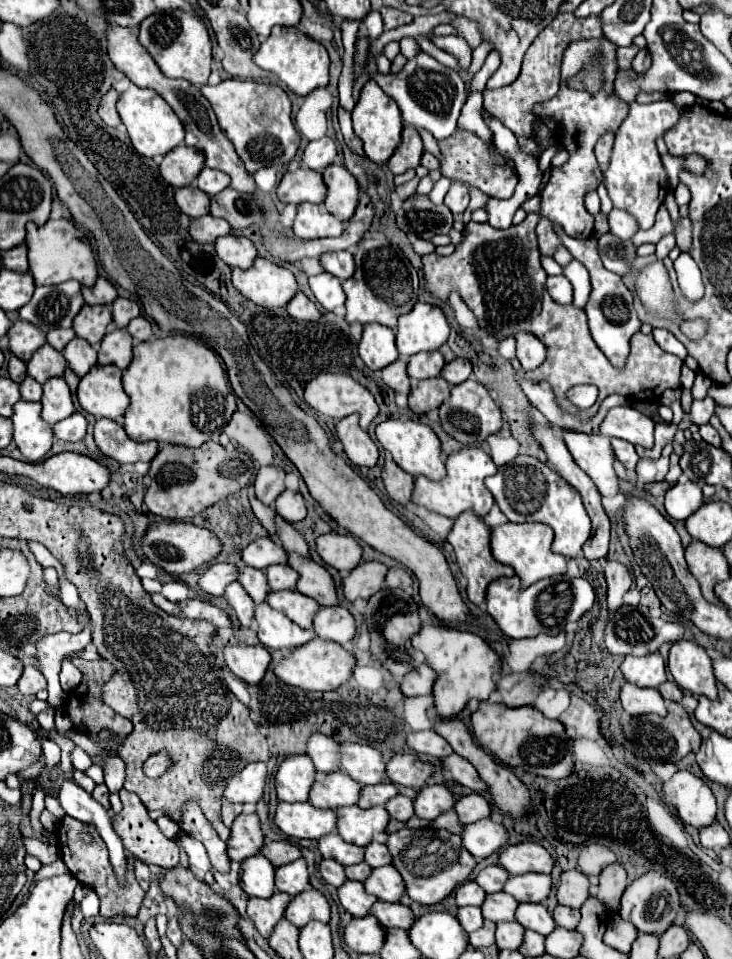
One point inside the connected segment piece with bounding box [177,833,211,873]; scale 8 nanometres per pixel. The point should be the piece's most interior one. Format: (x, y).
(198, 857)

